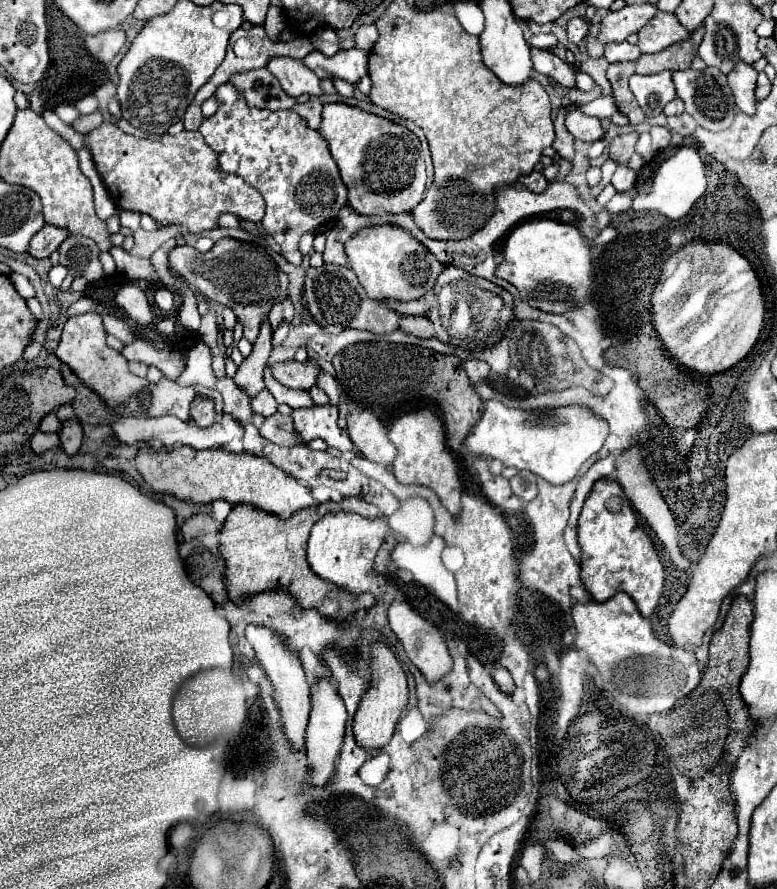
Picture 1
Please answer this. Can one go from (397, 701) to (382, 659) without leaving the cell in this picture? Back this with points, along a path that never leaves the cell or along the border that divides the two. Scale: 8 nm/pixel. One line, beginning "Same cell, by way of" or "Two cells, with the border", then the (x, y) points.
Same cell, by way of (385, 676)

